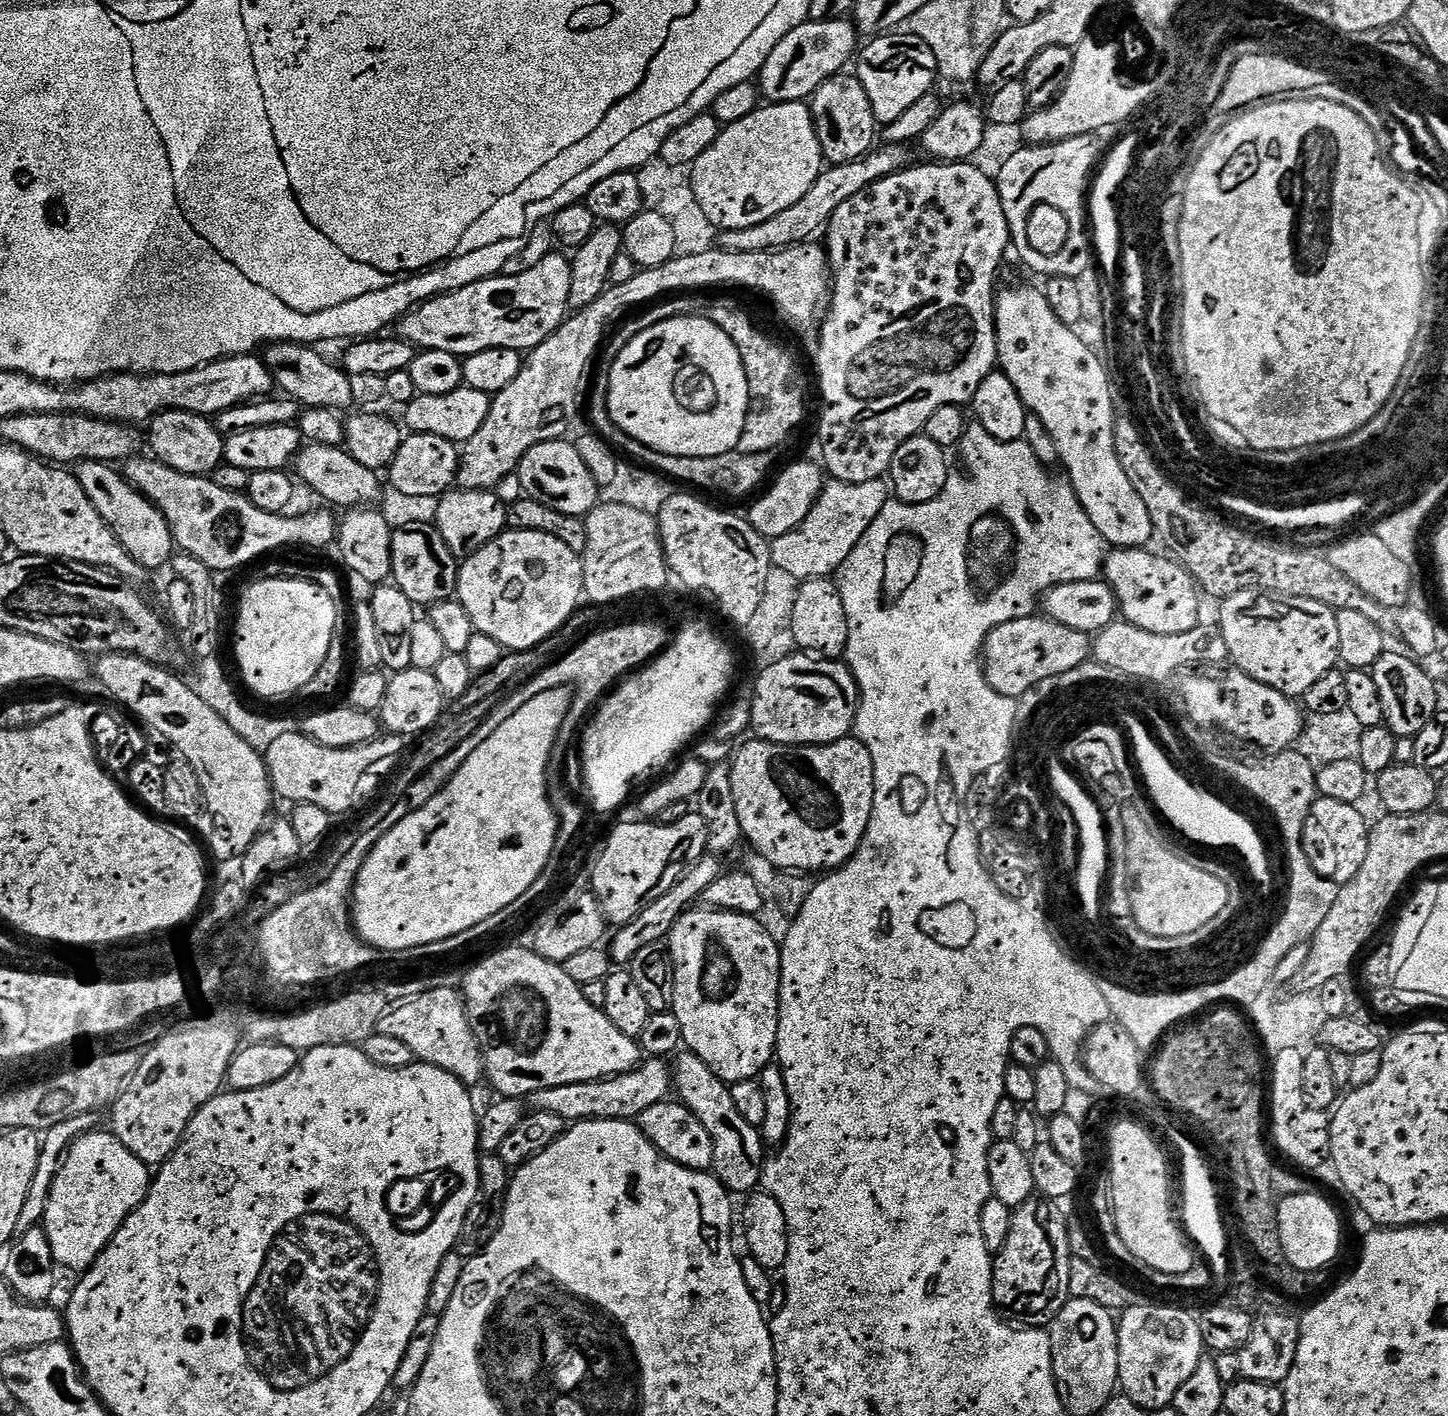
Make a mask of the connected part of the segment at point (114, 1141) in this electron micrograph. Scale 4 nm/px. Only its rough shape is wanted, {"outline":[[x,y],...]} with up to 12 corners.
{"outline":[[111,1131],[78,1137],[42,1221],[61,1269],[91,1268],[147,1198]]}

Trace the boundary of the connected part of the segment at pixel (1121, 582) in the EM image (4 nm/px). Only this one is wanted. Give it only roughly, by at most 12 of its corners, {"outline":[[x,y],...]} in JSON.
{"outline":[[1148,548],[1105,555],[1119,615],[1150,634],[1201,623],[1183,564]]}

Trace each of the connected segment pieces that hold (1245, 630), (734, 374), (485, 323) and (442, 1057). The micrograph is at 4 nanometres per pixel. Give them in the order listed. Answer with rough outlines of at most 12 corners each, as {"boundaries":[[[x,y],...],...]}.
{"boundaries":[[[1242,590],[1218,627],[1231,663],[1302,698],[1340,659],[1336,609]],[[707,315],[647,325],[611,361],[610,418],[667,456],[735,452],[748,407]],[[553,250],[425,300],[399,339],[461,358],[537,348],[570,312]],[[452,986],[397,1004],[379,1032],[475,1086],[484,1053]]]}

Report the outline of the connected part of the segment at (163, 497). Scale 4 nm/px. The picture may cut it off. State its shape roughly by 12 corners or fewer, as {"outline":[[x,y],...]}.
{"outline":[[155,458],[124,479],[175,547],[232,572],[279,548],[328,548],[338,520],[258,510]]}

